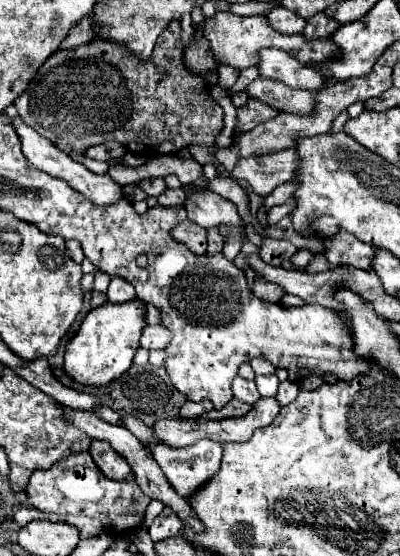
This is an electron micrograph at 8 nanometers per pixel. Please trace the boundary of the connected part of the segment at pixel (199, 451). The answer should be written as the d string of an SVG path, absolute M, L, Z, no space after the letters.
M202 439L184 449L156 445L150 447L150 451L170 485L182 497L192 497L198 489L202 489L218 473L222 459L222 445L210 439Z

